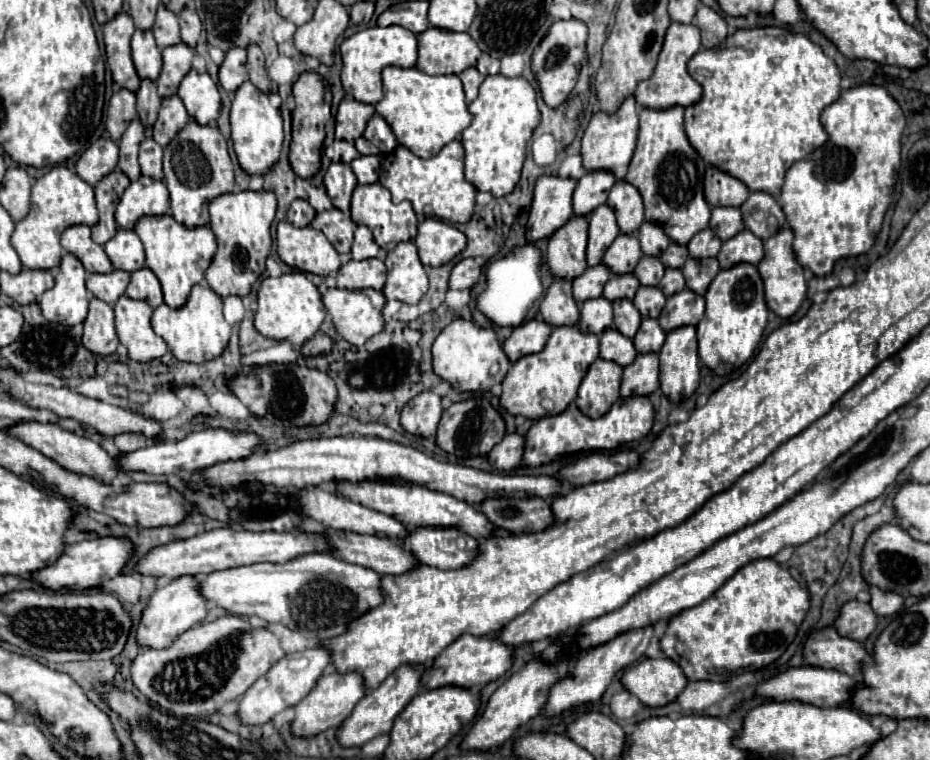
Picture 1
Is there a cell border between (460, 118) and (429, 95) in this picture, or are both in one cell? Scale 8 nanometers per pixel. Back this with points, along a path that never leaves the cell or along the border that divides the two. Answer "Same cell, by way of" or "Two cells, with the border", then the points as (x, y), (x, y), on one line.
Same cell, by way of (450, 118)

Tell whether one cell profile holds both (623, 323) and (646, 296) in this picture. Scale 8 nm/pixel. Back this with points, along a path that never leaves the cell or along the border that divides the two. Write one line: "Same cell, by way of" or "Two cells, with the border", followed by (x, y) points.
Two cells, with the border (633, 300), (633, 305), (635, 305), (635, 307), (639, 310), (642, 319)

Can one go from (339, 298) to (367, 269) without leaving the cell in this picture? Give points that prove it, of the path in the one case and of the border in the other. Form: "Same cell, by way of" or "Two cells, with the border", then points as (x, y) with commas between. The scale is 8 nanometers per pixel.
Two cells, with the border (337, 288), (350, 290), (373, 288), (377, 291), (382, 291)

